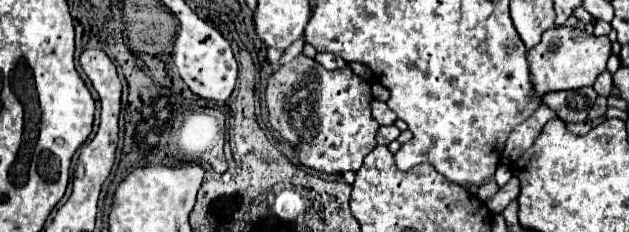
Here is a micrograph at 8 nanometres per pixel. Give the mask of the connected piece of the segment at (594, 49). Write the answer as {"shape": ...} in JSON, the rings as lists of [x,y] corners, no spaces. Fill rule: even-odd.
{"shape":[[[550,28],[542,34],[540,44],[536,44],[526,56],[530,60],[530,78],[534,86],[534,94],[542,98],[548,92],[558,90],[578,90],[584,86],[592,86],[596,76],[606,68],[608,56],[612,54],[608,36],[592,36],[580,28]]]}

